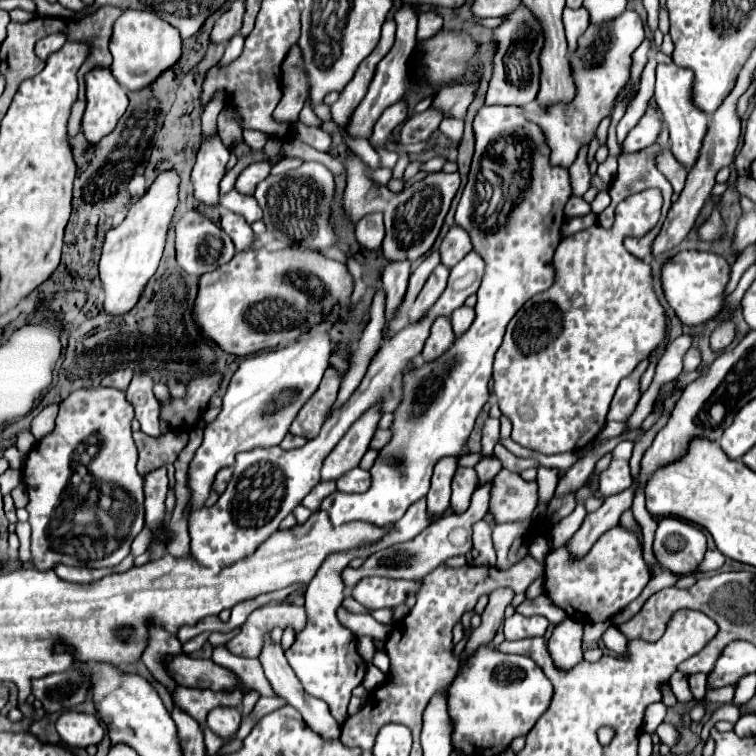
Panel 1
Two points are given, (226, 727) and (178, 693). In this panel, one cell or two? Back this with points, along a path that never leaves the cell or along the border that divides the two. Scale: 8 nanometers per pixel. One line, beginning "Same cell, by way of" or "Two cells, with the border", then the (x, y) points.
Two cells, with the border (206, 725), (205, 722), (207, 721), (207, 716), (210, 714), (210, 711), (212, 711), (212, 709), (215, 709), (216, 707), (231, 707), (240, 709)

